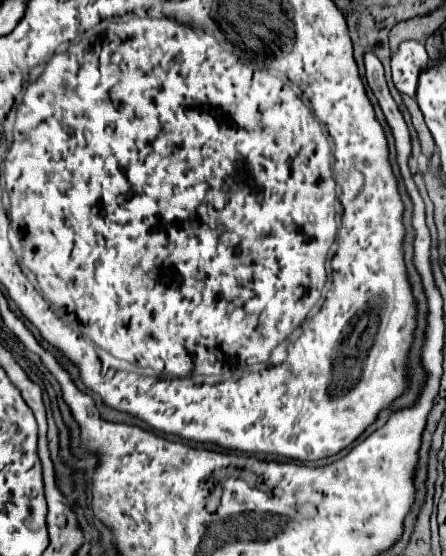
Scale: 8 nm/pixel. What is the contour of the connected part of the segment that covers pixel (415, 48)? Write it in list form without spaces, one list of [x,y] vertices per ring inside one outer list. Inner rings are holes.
[[[404,41],[398,47],[398,53],[392,55],[392,79],[400,93],[416,97],[418,77],[428,67],[430,59],[426,49],[418,41]]]

